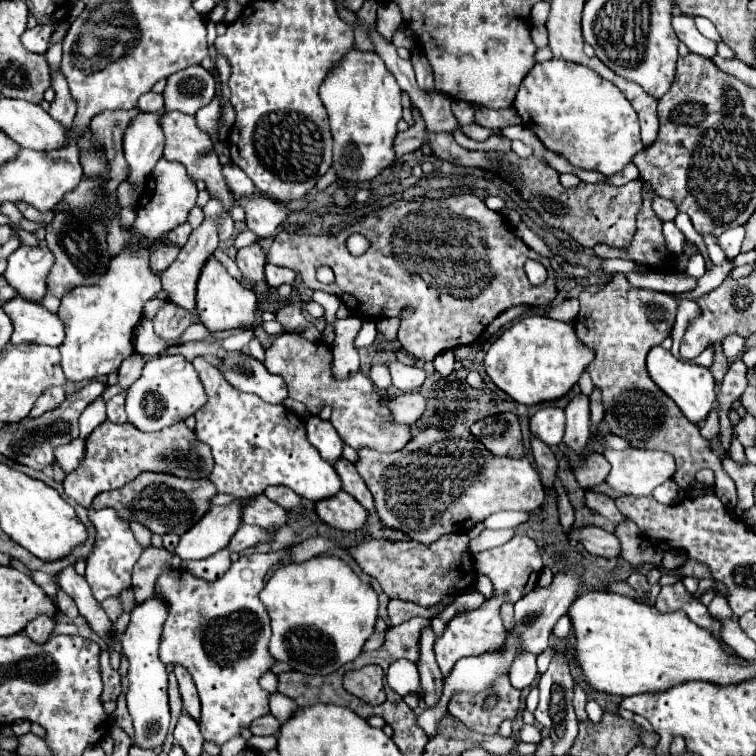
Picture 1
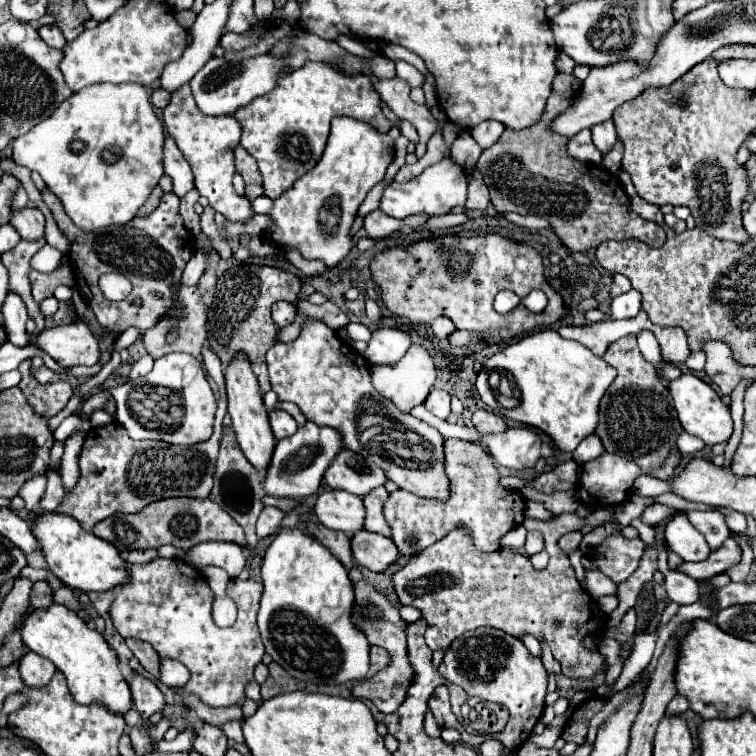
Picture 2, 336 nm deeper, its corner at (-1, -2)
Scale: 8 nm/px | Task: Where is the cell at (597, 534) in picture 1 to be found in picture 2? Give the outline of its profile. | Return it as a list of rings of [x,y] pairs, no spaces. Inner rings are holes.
[[[727,538],[723,542],[723,546],[719,550],[715,550],[707,560],[683,562],[683,566],[679,566],[679,570],[695,580],[703,580],[703,578],[713,578],[717,574],[723,574],[739,562],[741,562],[741,548],[733,538]]]

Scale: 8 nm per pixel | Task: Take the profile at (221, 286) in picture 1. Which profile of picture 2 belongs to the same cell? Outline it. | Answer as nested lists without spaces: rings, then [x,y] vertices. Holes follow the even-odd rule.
[[[237,354],[225,368],[225,382],[227,382],[227,398],[229,398],[229,414],[233,418],[233,430],[237,436],[237,444],[245,458],[257,468],[267,470],[271,464],[271,454],[275,450],[275,436],[269,426],[267,408],[263,406],[263,398],[259,394],[259,384],[255,374],[251,372],[251,364],[243,354]]]

